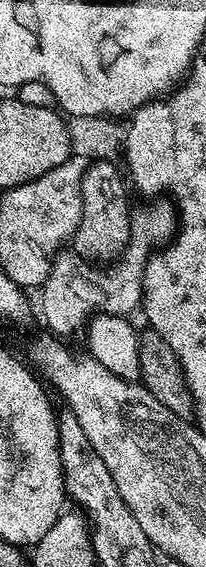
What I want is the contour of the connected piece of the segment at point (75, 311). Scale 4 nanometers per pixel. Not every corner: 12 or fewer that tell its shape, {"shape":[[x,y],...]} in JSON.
{"shape":[[61,250],[39,290],[51,334],[83,332],[93,315],[131,316],[143,286],[112,265]]}

